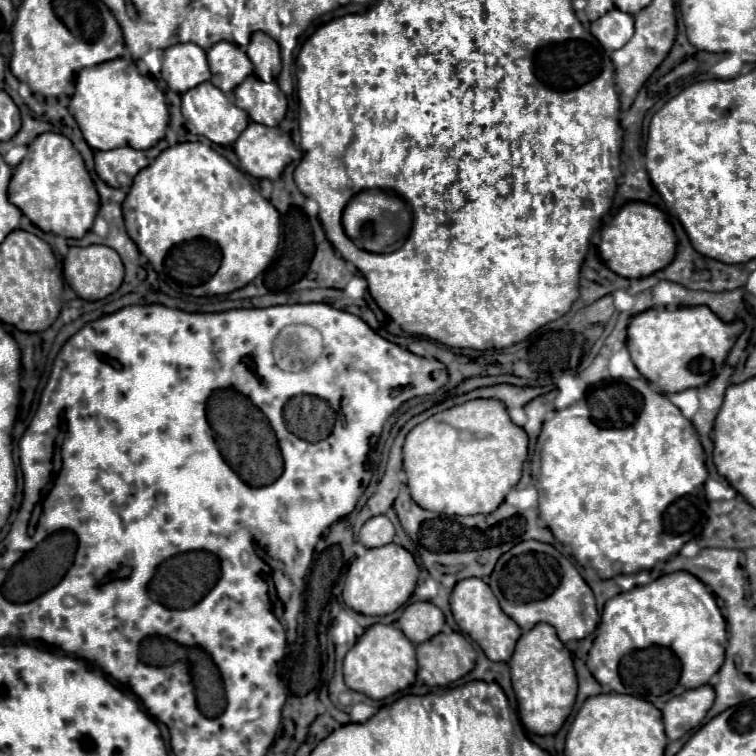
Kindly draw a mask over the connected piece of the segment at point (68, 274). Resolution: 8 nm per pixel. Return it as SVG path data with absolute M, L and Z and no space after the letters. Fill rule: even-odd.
M89 245L89 247L71 247L63 261L65 281L73 287L73 291L87 301L99 301L121 287L123 281L123 263L117 251L105 245Z

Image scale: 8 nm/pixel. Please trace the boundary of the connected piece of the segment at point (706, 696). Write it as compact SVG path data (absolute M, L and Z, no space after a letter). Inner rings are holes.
M711 685L685 691L685 695L669 699L663 707L665 735L675 741L687 735L689 731L697 729L703 723L707 711L711 709L713 701L715 701L715 691Z

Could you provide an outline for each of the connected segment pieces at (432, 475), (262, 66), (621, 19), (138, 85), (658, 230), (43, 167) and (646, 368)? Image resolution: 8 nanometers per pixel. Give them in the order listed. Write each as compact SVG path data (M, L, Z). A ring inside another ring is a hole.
M475 399L441 411L413 427L405 437L403 469L411 497L419 507L443 515L489 515L503 503L509 489L519 483L527 443L527 433L509 419L505 405L495 399Z
M257 31L251 37L251 43L247 47L247 55L251 63L255 65L255 75L261 81L275 81L281 71L281 55L279 45L265 33Z
M611 9L591 23L591 35L605 51L621 49L633 37L633 17L619 9Z
M113 59L81 71L69 111L81 127L89 147L109 151L113 147L149 149L165 137L169 111L165 95L150 75L141 75L131 59Z
M643 201L627 203L611 223L607 223L601 231L599 255L603 263L621 277L647 277L659 269L665 269L675 257L677 239L673 227L667 221L667 215Z
M43 133L29 143L27 157L13 171L9 201L41 231L73 239L81 239L91 229L99 211L99 195L85 169L83 157L71 139L59 133Z
M705 305L679 307L673 311L659 307L633 317L633 323L627 329L627 349L631 361L649 383L655 383L663 393L677 393L691 387L703 387L713 379L743 331L745 323L741 319L727 323Z

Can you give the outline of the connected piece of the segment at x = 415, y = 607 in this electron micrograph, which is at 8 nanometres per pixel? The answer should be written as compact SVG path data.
M417 601L405 607L401 619L397 621L401 631L407 635L409 641L423 643L427 639L431 639L433 635L437 635L443 625L445 625L445 617L441 613L439 607L435 607L433 603L427 601Z

